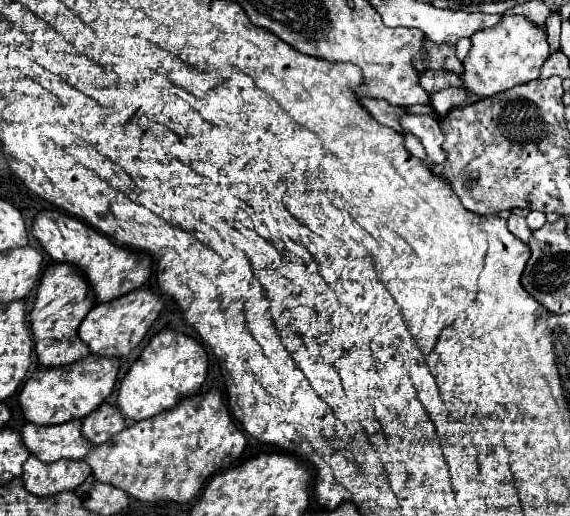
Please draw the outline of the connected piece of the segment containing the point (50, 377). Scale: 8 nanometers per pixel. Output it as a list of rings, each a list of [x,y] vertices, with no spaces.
[[[89,354],[87,358],[59,368],[37,368],[19,392],[19,406],[27,422],[33,424],[63,424],[75,418],[85,418],[97,410],[113,392],[117,382],[117,358],[101,358]]]

